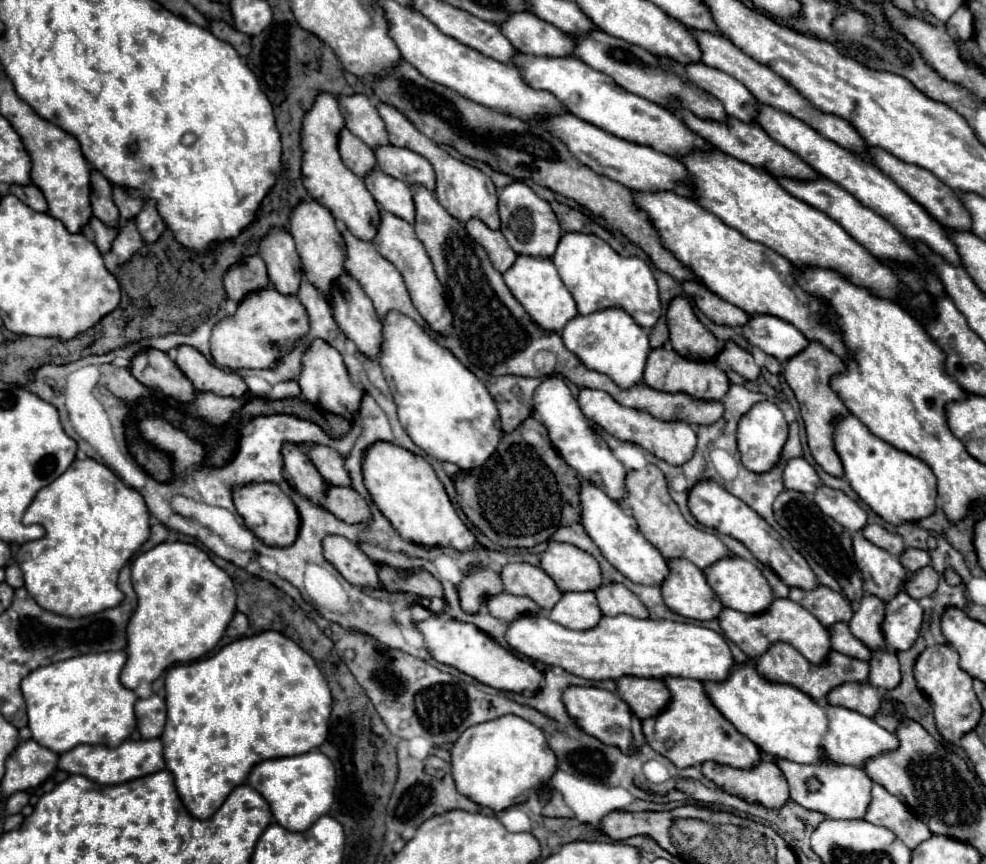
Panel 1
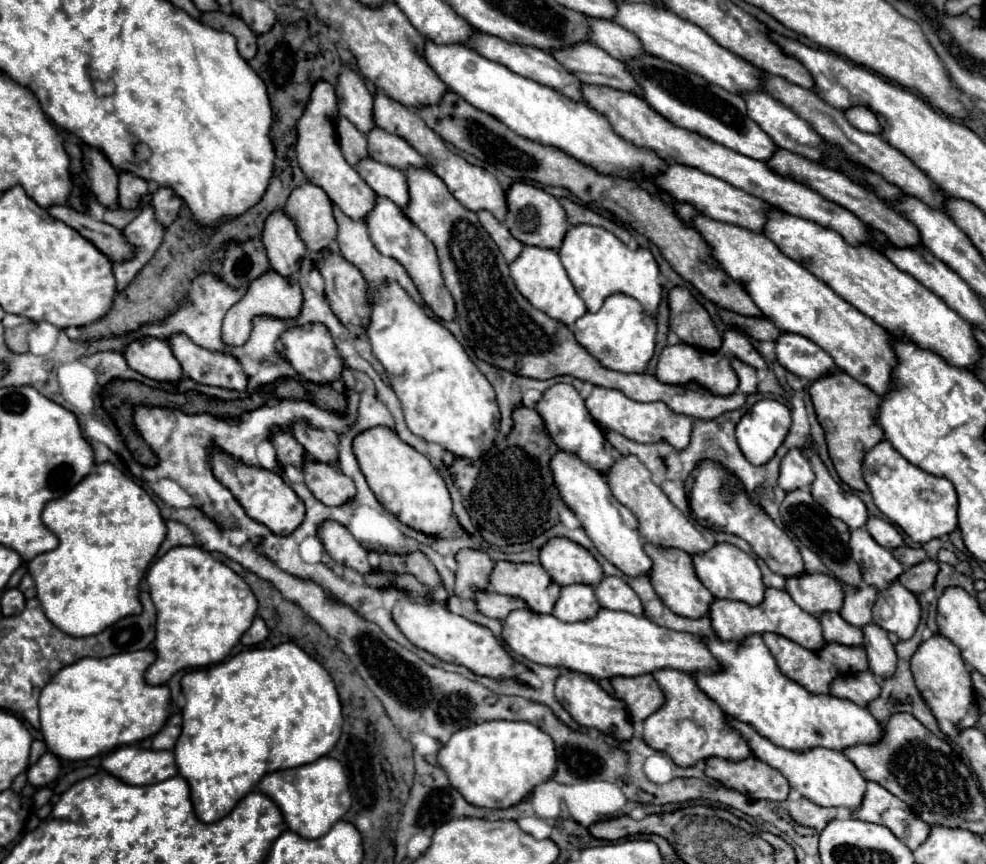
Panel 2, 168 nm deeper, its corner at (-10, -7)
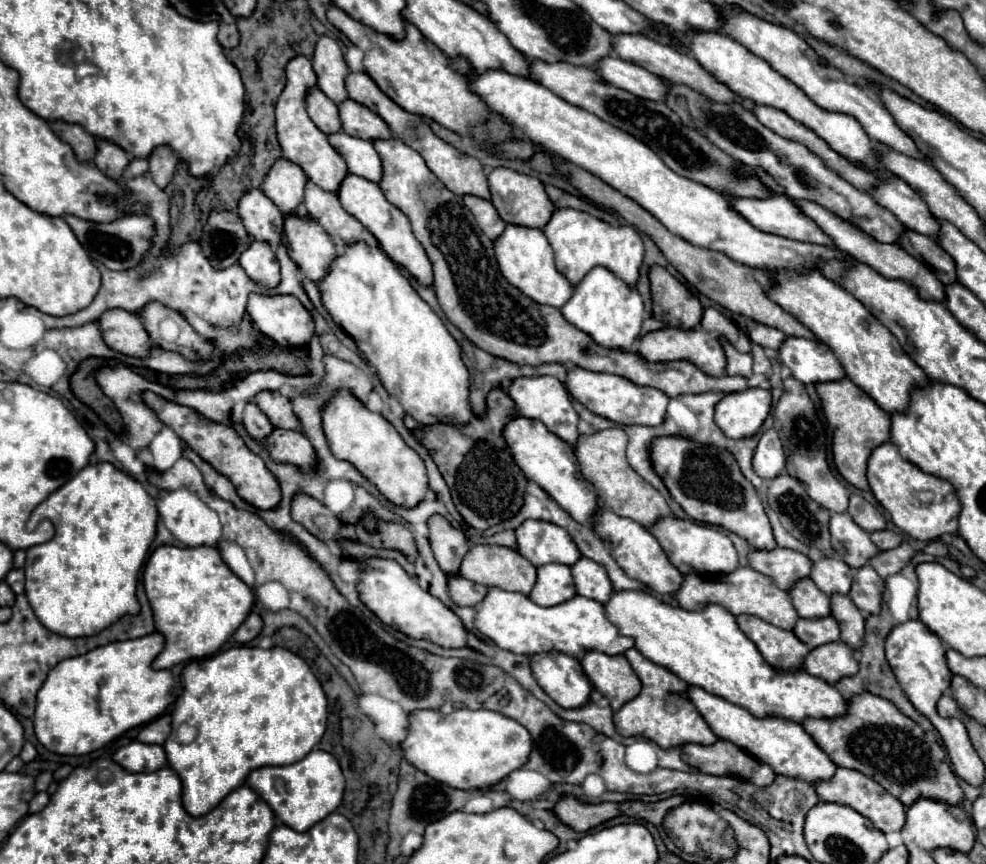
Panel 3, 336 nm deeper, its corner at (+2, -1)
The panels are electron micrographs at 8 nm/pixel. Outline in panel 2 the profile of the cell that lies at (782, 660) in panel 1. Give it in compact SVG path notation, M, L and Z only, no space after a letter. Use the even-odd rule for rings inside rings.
M765 632L763 642L771 650L773 658L777 660L779 670L787 678L795 680L797 684L801 684L803 688L807 688L809 692L815 692L815 694L827 694L829 682L839 674L867 670L865 650L861 646L845 646L845 644L837 644L837 642L827 642L819 652L813 652L813 650L805 650L799 644L793 644L789 638L785 638L781 634L773 634L773 632Z

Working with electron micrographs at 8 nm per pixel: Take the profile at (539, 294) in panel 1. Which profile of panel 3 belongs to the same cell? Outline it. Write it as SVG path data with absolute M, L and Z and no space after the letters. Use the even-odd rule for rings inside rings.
M507 224L505 232L495 240L495 256L499 262L499 270L507 278L507 282L519 288L525 296L529 296L537 304L561 308L569 300L569 294L573 294L573 286L555 268L553 250L545 234L537 228L523 228L523 226Z

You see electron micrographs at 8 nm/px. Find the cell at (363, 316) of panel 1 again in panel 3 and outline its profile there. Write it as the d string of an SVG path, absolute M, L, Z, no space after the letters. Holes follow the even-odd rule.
M285 216L283 230L293 262L311 282L321 282L339 254L329 234L309 216Z

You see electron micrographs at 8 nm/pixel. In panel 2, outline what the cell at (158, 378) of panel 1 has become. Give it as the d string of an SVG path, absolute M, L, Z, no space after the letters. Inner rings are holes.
M159 338L133 340L125 348L125 360L133 370L153 380L167 380L175 384L183 376L181 366L177 364L177 358L173 356L167 340Z

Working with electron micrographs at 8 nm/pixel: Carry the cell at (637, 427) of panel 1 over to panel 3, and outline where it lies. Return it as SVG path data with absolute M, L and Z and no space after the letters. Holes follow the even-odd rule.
M571 368L567 376L567 390L569 394L581 402L587 410L597 416L603 416L619 426L637 424L637 426L659 426L665 420L669 398L651 386L637 386L621 376L603 374L603 372L589 372L583 368Z

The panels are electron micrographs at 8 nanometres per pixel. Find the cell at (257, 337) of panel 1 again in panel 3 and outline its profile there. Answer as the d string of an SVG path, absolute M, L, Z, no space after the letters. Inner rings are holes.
M251 242L251 246L241 254L239 266L249 274L249 278L265 288L275 288L281 280L279 262L275 258L275 252L265 242Z

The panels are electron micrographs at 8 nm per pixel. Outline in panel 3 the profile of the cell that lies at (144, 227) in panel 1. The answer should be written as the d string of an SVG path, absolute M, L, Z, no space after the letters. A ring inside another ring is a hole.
M155 148L149 156L149 174L161 190L171 182L177 168L177 156L169 148Z

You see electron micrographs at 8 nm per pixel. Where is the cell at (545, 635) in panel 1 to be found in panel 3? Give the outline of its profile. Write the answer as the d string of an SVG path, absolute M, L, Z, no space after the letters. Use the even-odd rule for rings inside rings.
M489 588L489 594L475 610L477 630L491 638L499 648L509 650L513 654L533 656L557 650L573 658L583 658L589 650L597 650L609 656L619 656L635 646L633 638L619 634L619 630L609 622L609 618L605 618L605 606L585 596L575 596L559 606L543 608L523 594Z

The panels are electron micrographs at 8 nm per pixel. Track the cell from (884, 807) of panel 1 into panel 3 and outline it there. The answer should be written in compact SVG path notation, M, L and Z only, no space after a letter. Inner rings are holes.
M837 768L835 776L831 780L819 782L815 788L823 802L837 802L837 804L857 810L859 814L869 818L881 832L899 832L905 826L905 806L901 802L897 802L897 798L893 798L889 792L885 792L883 786L879 786L875 780L867 778L865 774L861 774L857 770Z

